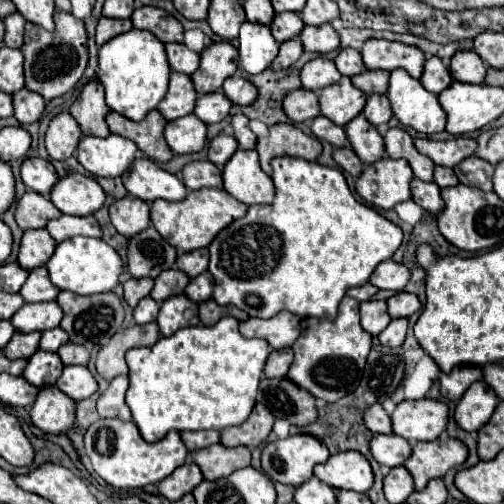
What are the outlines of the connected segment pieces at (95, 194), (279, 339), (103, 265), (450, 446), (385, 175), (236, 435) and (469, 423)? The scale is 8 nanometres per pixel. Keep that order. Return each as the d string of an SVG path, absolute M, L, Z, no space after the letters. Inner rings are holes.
M68 174L58 180L50 194L50 200L62 214L90 216L102 208L106 194L94 178L82 174Z
M280 312L274 318L248 318L240 322L240 332L246 338L264 338L274 350L288 348L300 334L300 318L292 312Z
M76 236L76 238L68 238L68 242L60 242L56 246L56 252L48 260L46 268L50 272L50 280L60 290L70 290L74 294L90 296L90 294L112 292L120 282L120 274L124 272L124 262L122 262L120 254L112 246L108 246L104 240Z
M458 438L418 442L412 450L412 458L404 464L414 476L416 490L424 490L432 478L444 478L450 468L462 466L468 458L468 448Z
M382 158L364 168L356 180L356 192L374 208L392 210L396 204L412 198L410 182L414 174L408 162Z
M256 404L250 418L244 424L222 430L222 440L220 442L224 446L256 448L262 442L266 442L266 438L272 432L272 426L274 426L274 416L264 406Z
M484 380L474 382L456 406L456 424L466 432L478 432L484 426L484 422L490 420L496 406L496 392Z

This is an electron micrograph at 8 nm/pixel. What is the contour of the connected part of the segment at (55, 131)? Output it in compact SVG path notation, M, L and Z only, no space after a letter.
M58 114L46 132L46 150L52 160L66 160L74 156L78 142L82 138L82 130L78 122L68 114Z

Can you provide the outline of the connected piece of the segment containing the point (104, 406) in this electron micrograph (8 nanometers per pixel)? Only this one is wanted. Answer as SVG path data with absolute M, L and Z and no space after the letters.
M120 376L110 382L108 390L98 398L98 414L100 418L118 418L118 420L132 420L130 408L124 402L128 390L128 376Z

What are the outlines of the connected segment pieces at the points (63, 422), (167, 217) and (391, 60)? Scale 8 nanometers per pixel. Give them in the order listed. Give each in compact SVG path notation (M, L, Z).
M56 386L42 388L34 406L32 422L46 434L66 434L76 420L76 404Z
M202 188L202 190L188 192L188 196L180 202L154 200L150 206L150 220L152 226L160 232L160 236L170 246L174 246L178 252L190 252L190 250L206 248L212 242L212 238L216 238L216 234L224 230L224 226L242 218L246 210L248 210L246 204L232 198L222 188Z
M368 40L360 50L368 70L396 70L404 68L410 76L420 78L426 62L426 54L418 46L390 42L390 40Z

